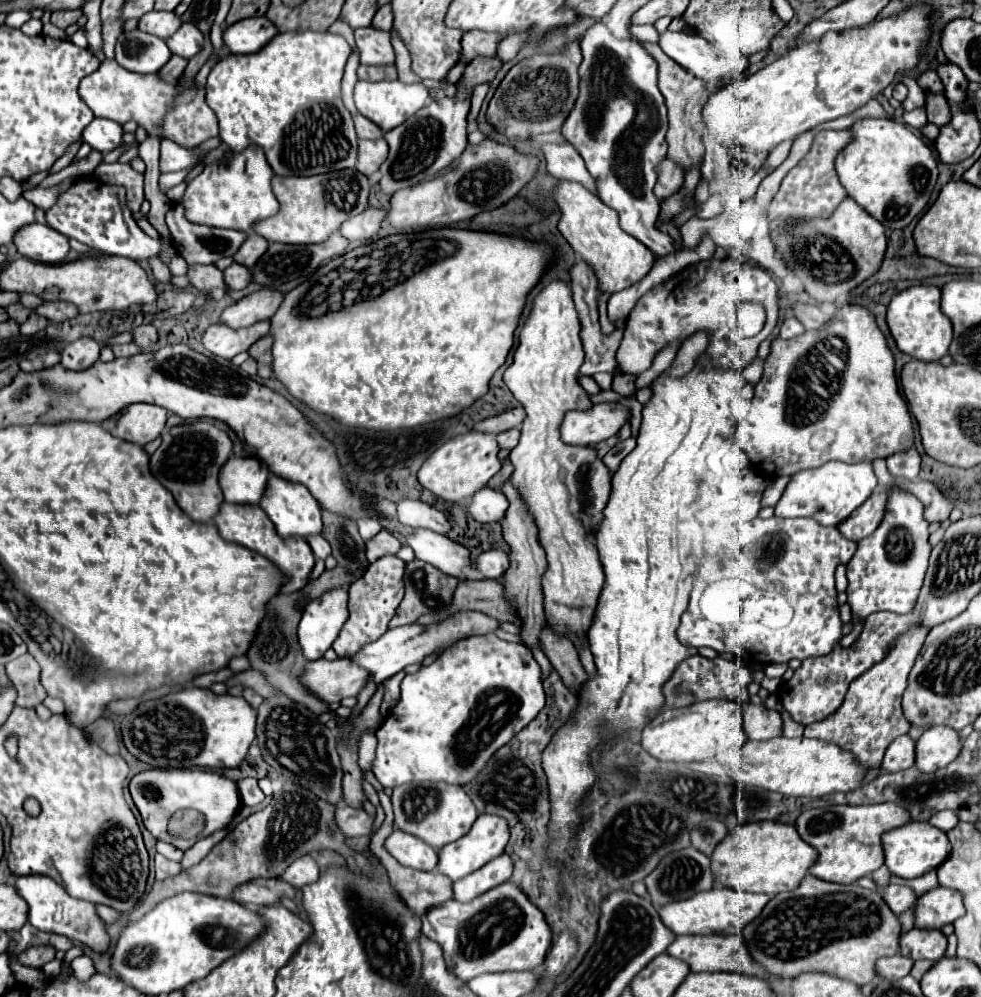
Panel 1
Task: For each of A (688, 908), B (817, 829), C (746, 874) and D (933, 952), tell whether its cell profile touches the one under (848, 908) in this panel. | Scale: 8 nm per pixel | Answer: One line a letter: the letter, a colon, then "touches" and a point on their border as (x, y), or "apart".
A: touches (757, 916)
B: touches (829, 880)
C: touches (789, 890)
D: touches (899, 944)

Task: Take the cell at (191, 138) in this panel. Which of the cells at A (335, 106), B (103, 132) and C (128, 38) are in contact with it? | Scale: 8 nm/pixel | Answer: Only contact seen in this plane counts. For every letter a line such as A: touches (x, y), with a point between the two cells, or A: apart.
A: touches (214, 113)
B: touches (110, 120)
C: touches (132, 70)

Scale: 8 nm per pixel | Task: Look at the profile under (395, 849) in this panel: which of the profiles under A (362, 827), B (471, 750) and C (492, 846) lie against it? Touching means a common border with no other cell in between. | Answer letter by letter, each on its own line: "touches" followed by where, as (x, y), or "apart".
A: apart
B: apart
C: touches (437, 859)

